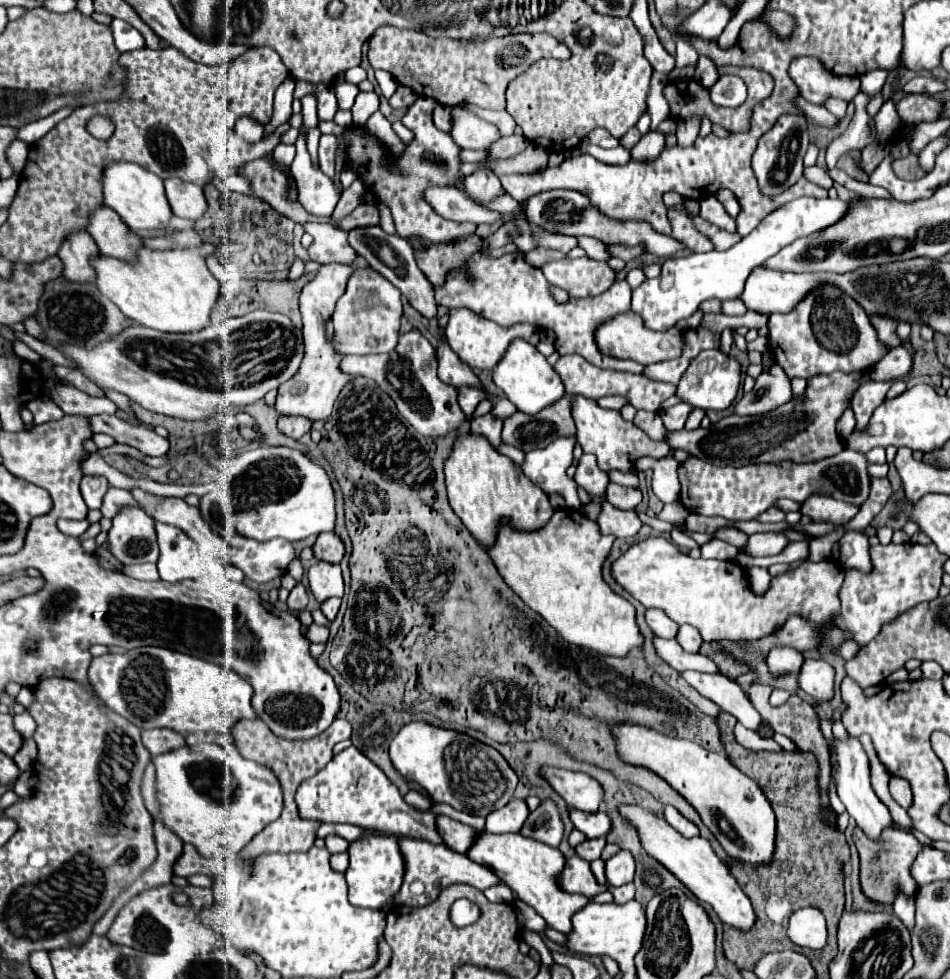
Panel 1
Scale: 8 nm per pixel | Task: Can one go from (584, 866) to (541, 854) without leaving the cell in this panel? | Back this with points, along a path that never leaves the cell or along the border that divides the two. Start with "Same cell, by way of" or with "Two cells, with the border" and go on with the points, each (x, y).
Two cells, with the border (567, 859), (566, 867), (559, 874), (560, 887), (568, 893), (582, 894), (589, 900)

